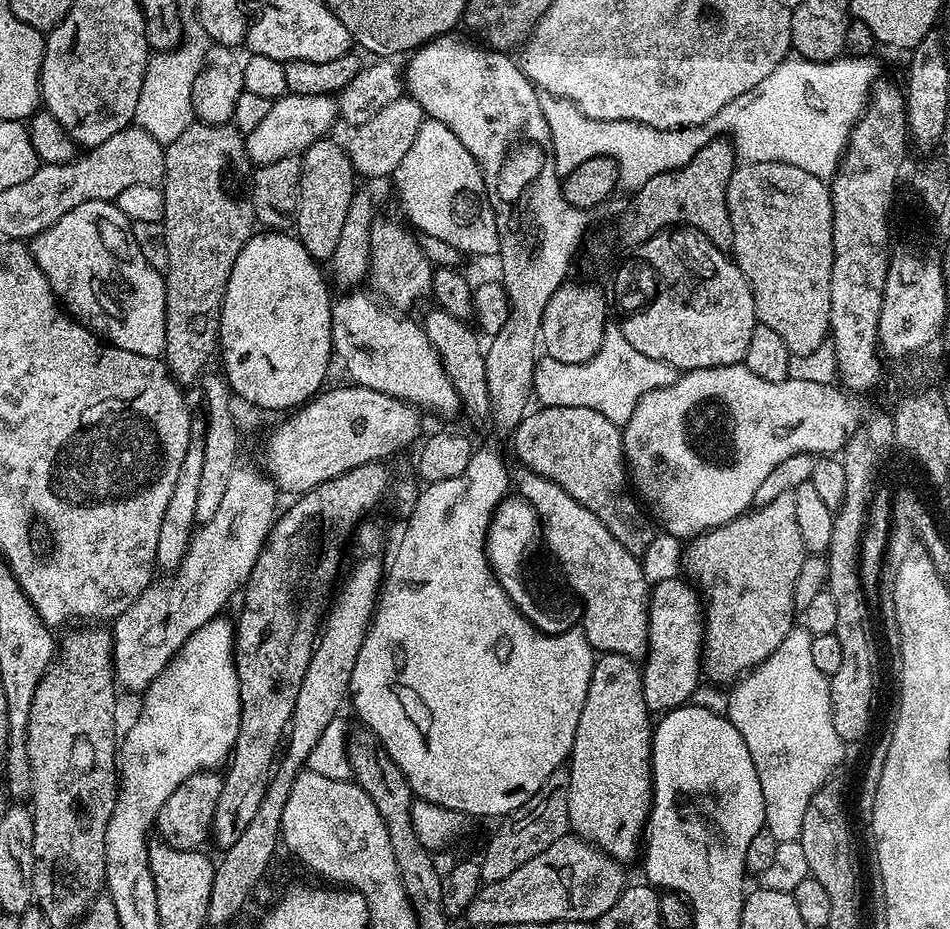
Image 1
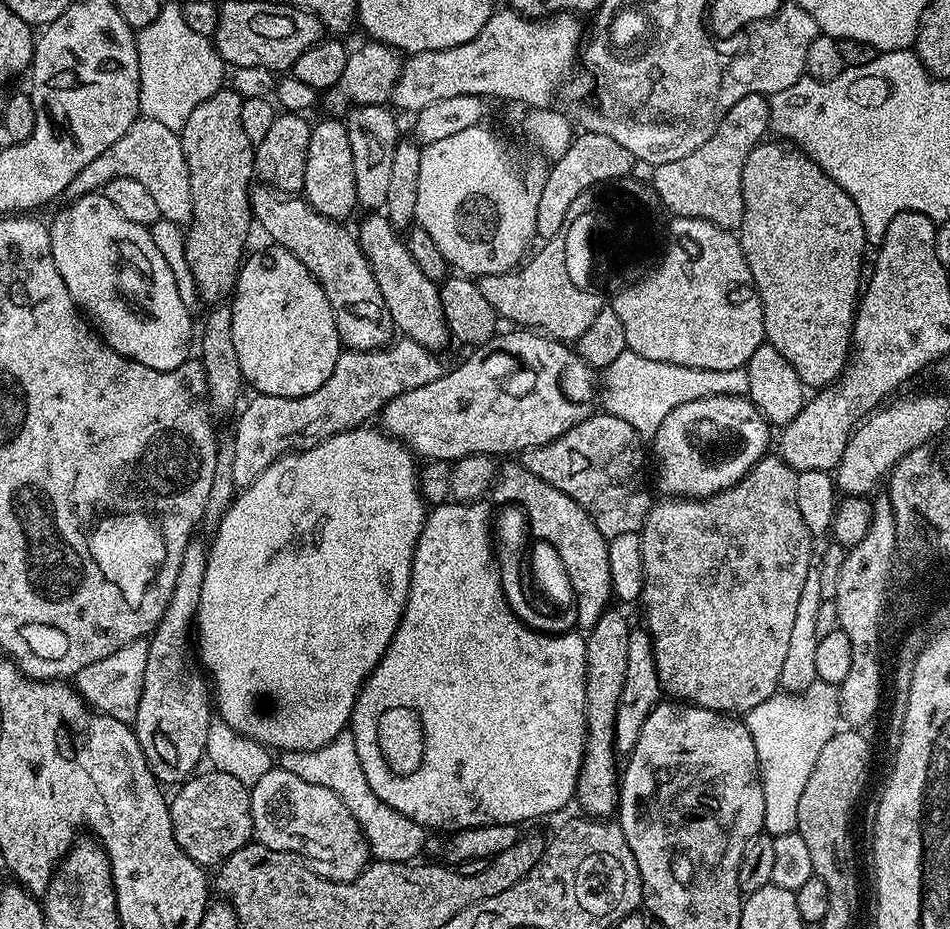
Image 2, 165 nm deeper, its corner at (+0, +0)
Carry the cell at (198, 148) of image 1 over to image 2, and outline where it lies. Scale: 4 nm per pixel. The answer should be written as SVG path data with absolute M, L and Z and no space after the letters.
M221 90L216 92L202 106L197 106L194 114L186 118L186 126L179 133L182 154L188 167L190 198L192 199L192 219L186 228L184 238L185 258L189 266L189 276L196 284L196 295L205 305L221 303L231 297L236 286L236 274L245 259L244 243L248 231L254 225L252 215L252 194L256 149L242 130L242 99L238 92Z

